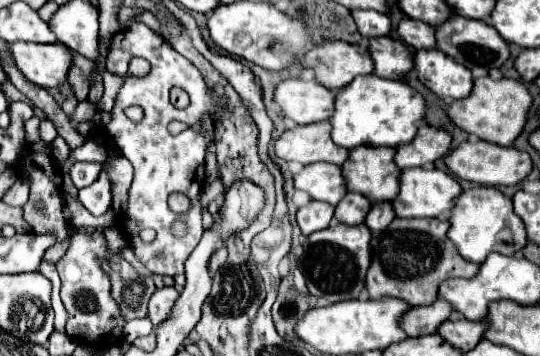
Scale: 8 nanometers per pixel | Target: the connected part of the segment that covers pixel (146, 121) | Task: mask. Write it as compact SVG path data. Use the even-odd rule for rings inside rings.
M143 22L121 30L117 34L117 38L113 38L113 50L107 56L107 70L113 74L125 76L127 68L129 68L129 60L133 56L151 58L149 60L151 70L143 78L135 78L135 76L125 78L125 84L115 98L113 120L105 126L107 138L119 148L121 156L125 156L135 168L133 184L129 188L129 208L123 216L123 226L129 232L137 260L141 260L141 264L145 264L145 268L149 268L153 274L177 276L177 274L183 274L183 264L203 234L203 226L201 226L203 206L199 204L197 194L199 194L203 180L205 180L205 146L207 144L203 138L205 130L201 126L201 118L213 116L213 102L215 100L209 98L209 90L207 90L207 84L205 84L201 72L185 56L181 56L177 50L173 50L171 44L163 36L153 32ZM173 86L187 88L191 102L185 110L177 110L169 102L169 90ZM127 106L141 106L143 108L143 120L139 124L127 120L127 116L123 114L123 108L127 108ZM173 120L185 122L187 128L175 136L169 134L167 126ZM173 192L181 192L181 194L189 196L189 200L191 200L189 212L175 214L169 210L167 198ZM177 218L185 220L189 226L189 232L183 238L175 238L169 230ZM141 228L153 228L157 232L155 240L141 242L141 238L139 238Z

